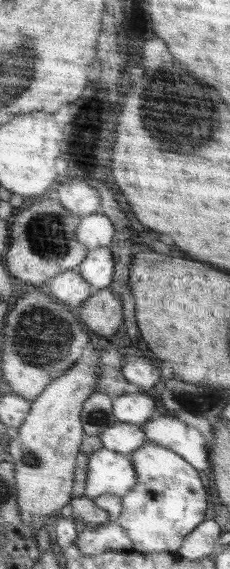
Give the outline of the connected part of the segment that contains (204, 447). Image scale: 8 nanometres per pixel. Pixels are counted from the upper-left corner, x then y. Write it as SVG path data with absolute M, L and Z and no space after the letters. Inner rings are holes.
M162 416L152 422L146 422L142 430L147 441L172 449L198 470L211 466L208 464L211 454L210 444L196 428L190 428L176 418Z

